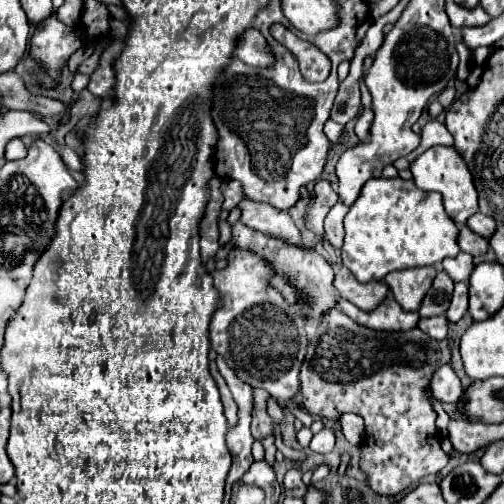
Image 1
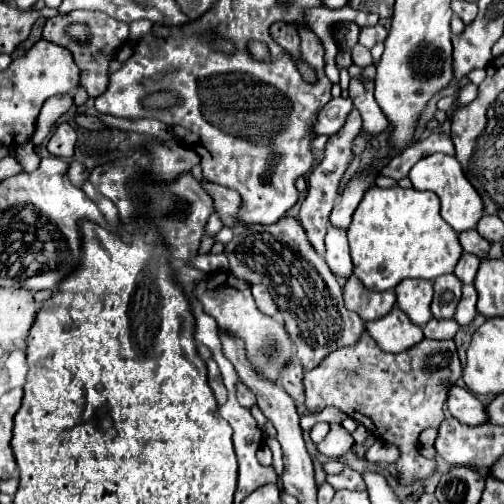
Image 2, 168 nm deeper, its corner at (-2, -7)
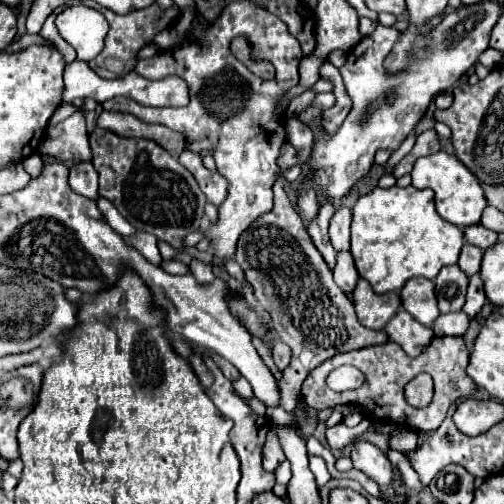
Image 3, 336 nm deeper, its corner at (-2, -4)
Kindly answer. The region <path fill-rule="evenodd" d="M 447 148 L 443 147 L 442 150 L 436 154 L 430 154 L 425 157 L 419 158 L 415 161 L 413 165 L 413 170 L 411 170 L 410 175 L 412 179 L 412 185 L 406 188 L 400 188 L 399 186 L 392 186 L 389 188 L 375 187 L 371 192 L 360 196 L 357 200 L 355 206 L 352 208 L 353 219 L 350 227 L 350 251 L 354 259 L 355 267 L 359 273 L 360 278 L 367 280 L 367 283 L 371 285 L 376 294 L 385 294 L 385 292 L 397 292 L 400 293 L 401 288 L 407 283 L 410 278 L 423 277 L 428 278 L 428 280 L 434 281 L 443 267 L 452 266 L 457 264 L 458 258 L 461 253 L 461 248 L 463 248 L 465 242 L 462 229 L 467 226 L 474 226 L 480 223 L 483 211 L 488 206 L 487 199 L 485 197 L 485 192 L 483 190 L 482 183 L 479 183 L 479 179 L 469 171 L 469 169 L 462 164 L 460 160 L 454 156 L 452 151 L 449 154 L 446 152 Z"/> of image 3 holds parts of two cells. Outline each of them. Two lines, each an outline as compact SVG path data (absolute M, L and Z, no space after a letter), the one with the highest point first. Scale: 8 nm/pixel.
M443 147L436 154L430 154L415 161L413 170L410 172L412 185L417 189L433 190L439 216L450 224L465 229L467 226L480 223L488 202L479 179L476 179L476 176L454 156L452 151L447 154L446 150L447 148Z
M397 185L389 188L375 187L368 194L359 197L352 208L352 213L351 255L360 278L367 280L376 294L400 293L410 278L423 277L434 281L443 267L457 264L461 248L466 243L462 229L439 216L434 192L430 189L417 189L413 185L406 188Z

